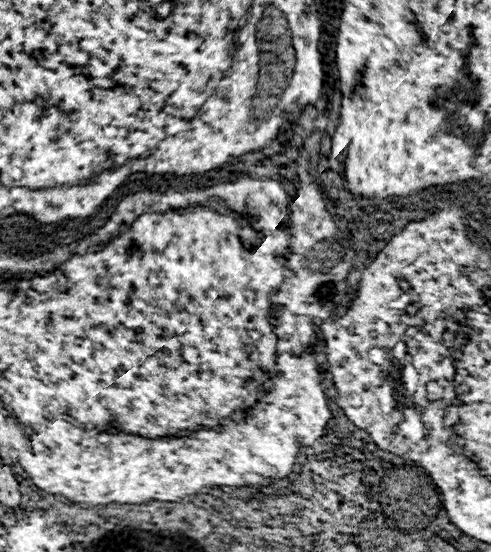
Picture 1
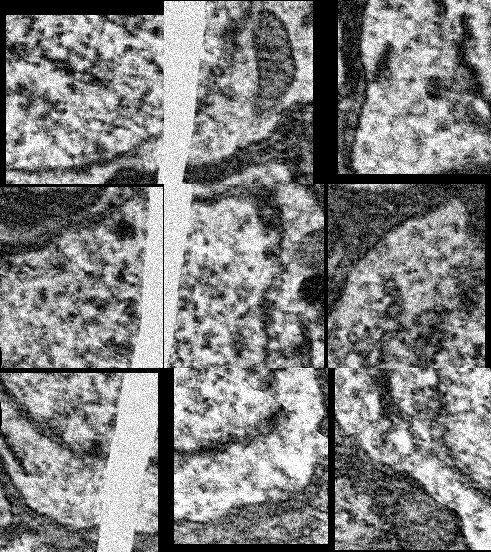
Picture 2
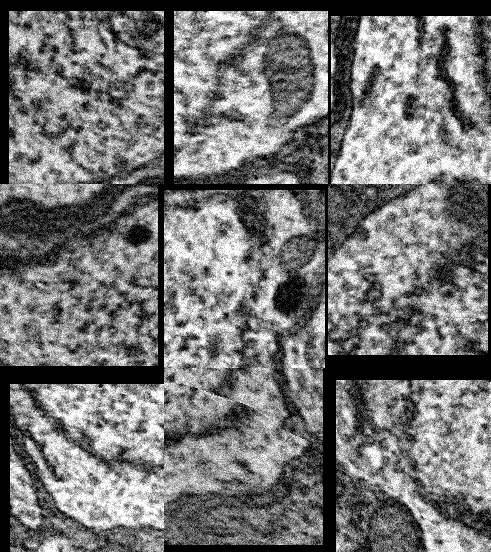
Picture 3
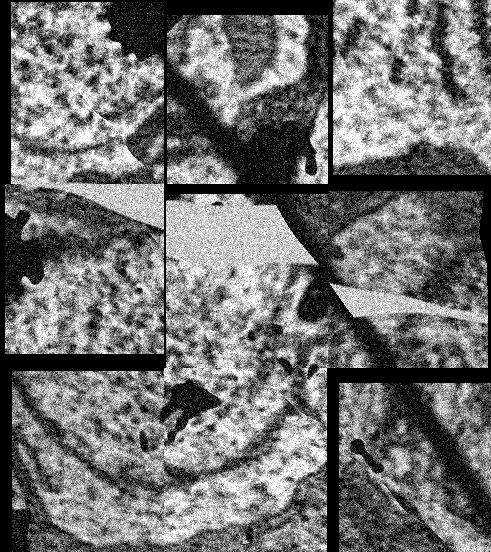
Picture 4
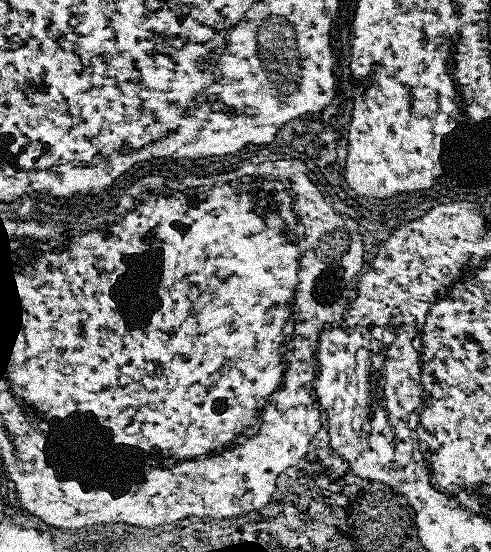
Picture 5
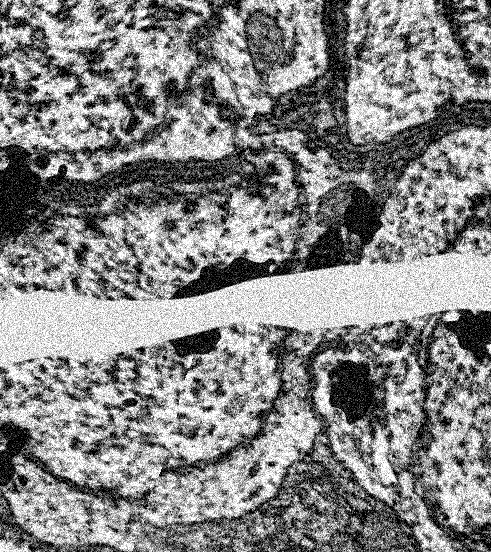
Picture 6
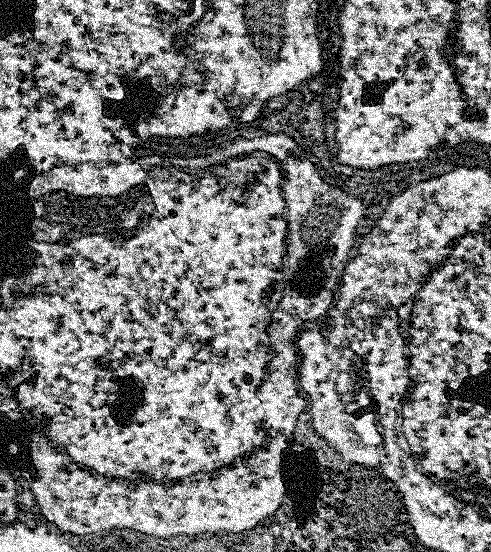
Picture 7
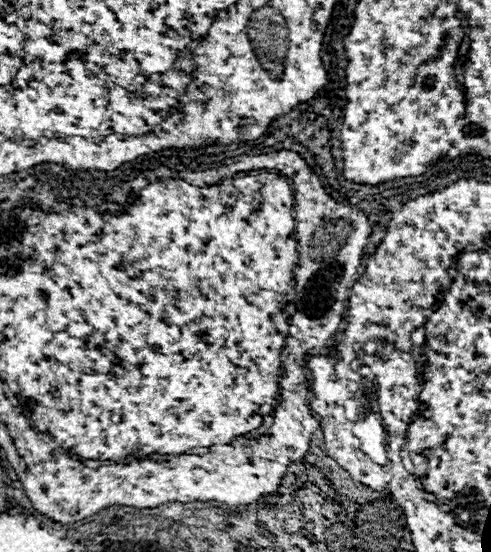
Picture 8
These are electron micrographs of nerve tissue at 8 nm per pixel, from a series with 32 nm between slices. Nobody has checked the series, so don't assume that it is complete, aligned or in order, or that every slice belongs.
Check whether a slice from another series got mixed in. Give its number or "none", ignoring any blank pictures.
none

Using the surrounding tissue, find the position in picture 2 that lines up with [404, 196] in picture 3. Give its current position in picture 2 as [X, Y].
[428, 210]

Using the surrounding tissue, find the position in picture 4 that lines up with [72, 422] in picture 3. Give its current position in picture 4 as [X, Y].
[68, 426]

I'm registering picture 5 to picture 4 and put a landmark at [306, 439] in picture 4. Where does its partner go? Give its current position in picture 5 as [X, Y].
[290, 422]

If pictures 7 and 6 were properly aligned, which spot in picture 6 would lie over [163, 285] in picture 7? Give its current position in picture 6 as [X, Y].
[138, 272]

